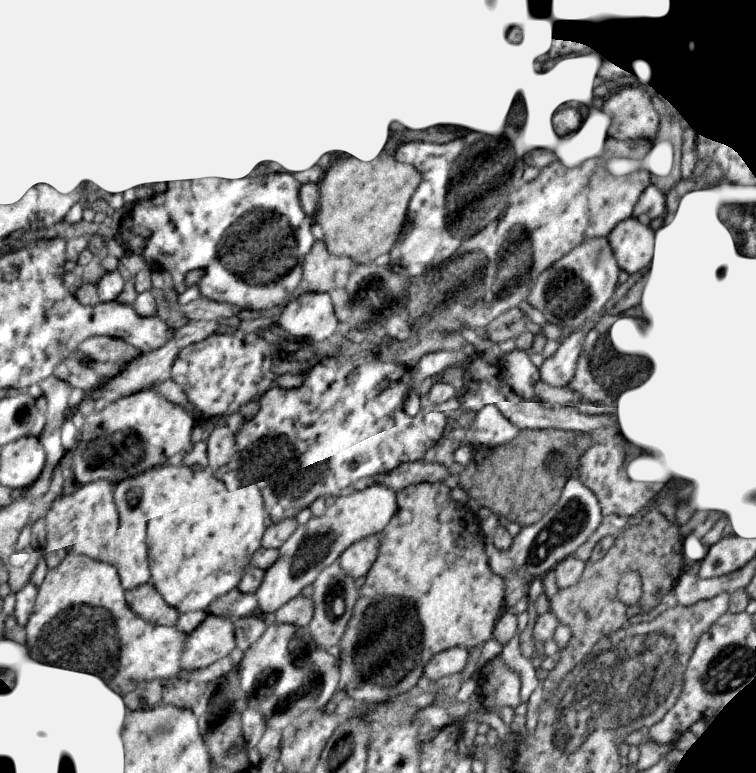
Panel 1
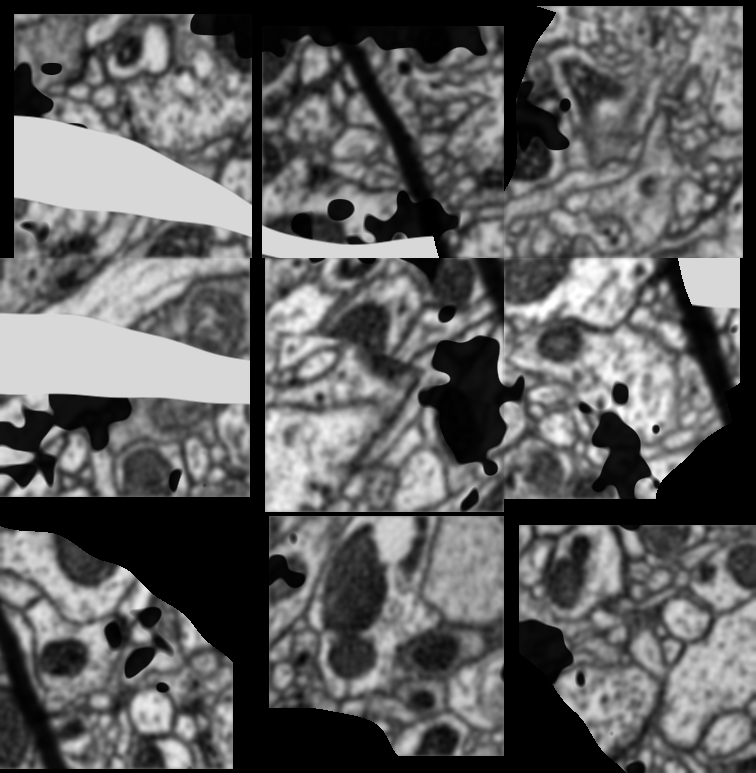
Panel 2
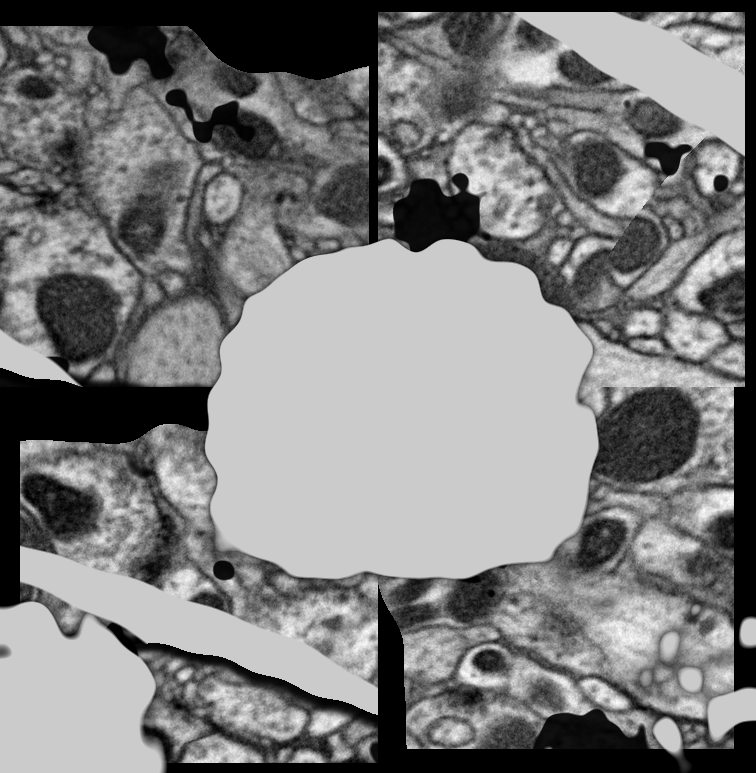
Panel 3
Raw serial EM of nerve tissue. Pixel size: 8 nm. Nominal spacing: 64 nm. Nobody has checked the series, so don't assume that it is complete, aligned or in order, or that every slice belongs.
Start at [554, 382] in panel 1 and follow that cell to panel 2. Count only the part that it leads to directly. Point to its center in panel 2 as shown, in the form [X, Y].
[195, 453]

